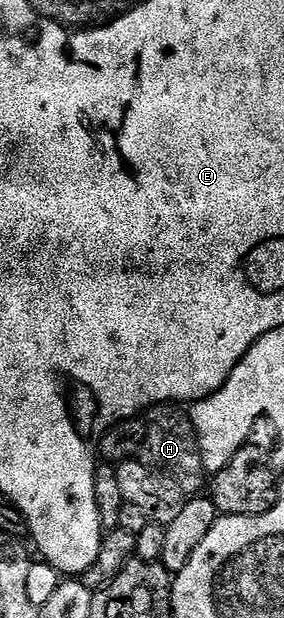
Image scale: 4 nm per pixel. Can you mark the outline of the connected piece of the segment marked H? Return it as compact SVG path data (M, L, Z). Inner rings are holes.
M178 404L155 405L145 414L145 439L139 448L138 461L149 471L161 475L184 498L190 499L202 494L205 489L205 470L199 454L199 441L195 437L195 428L190 416L183 413Z

